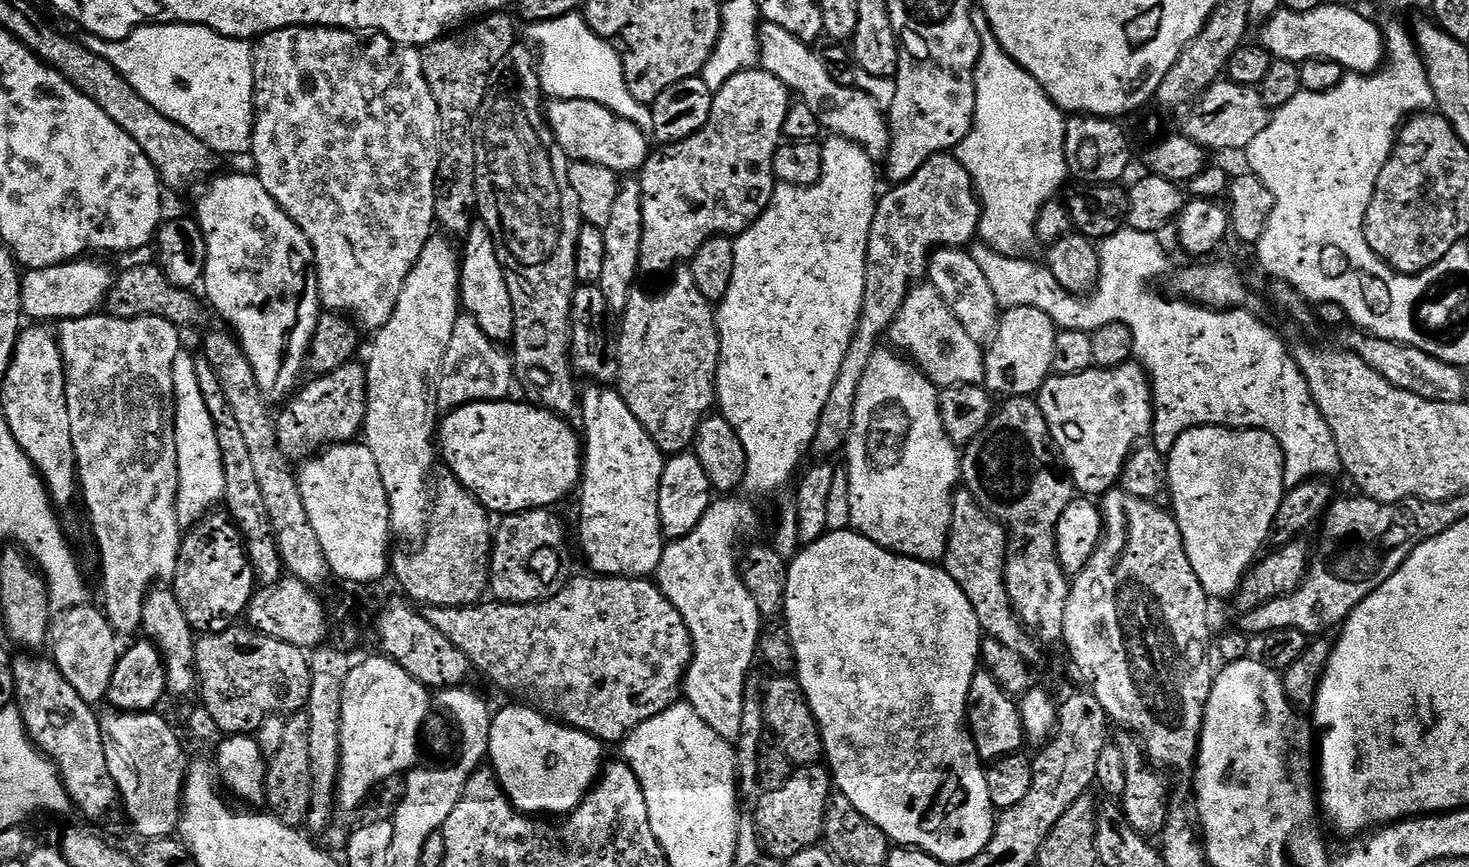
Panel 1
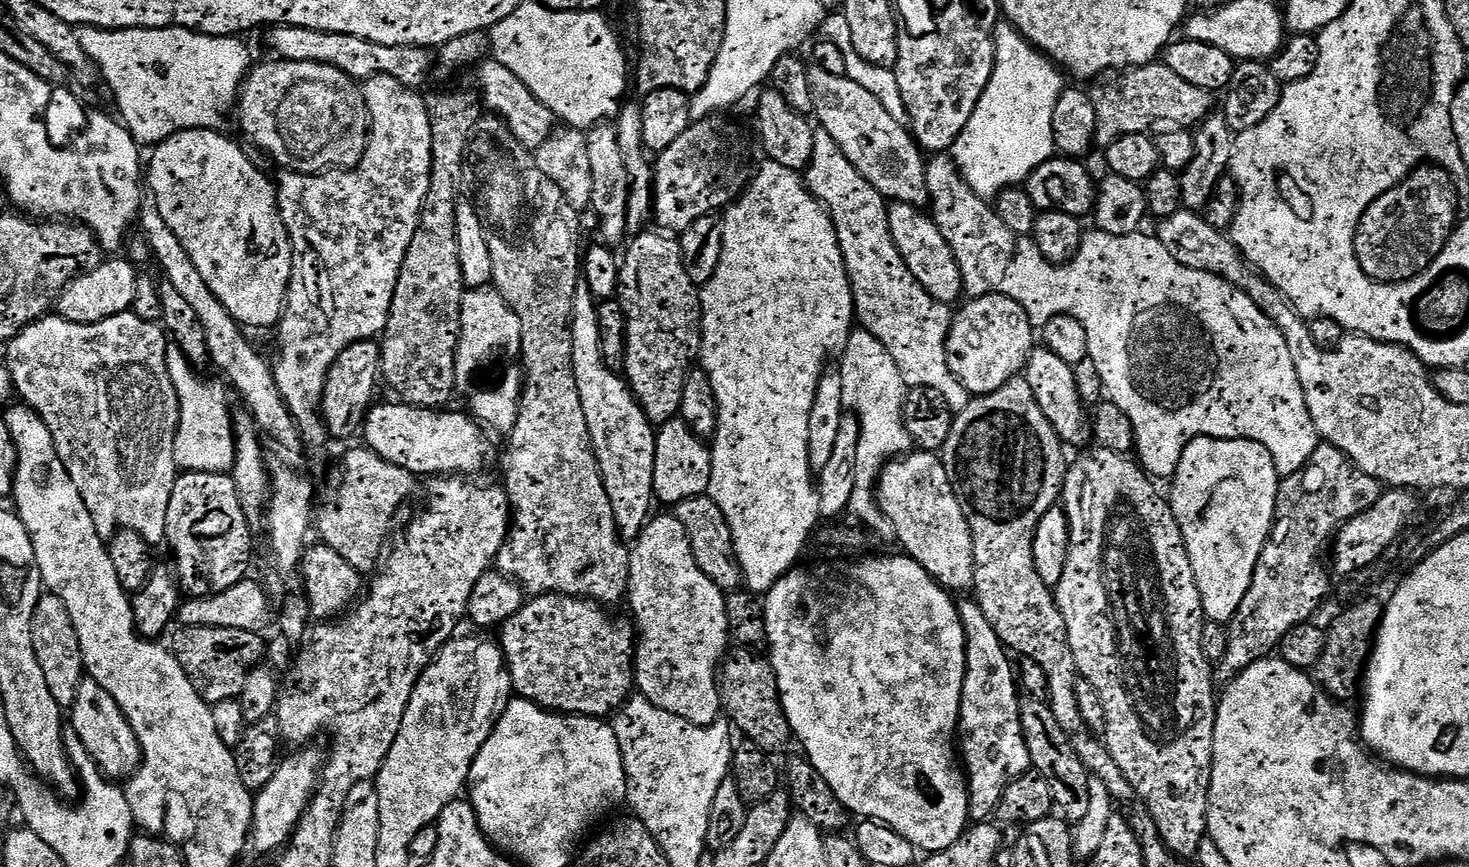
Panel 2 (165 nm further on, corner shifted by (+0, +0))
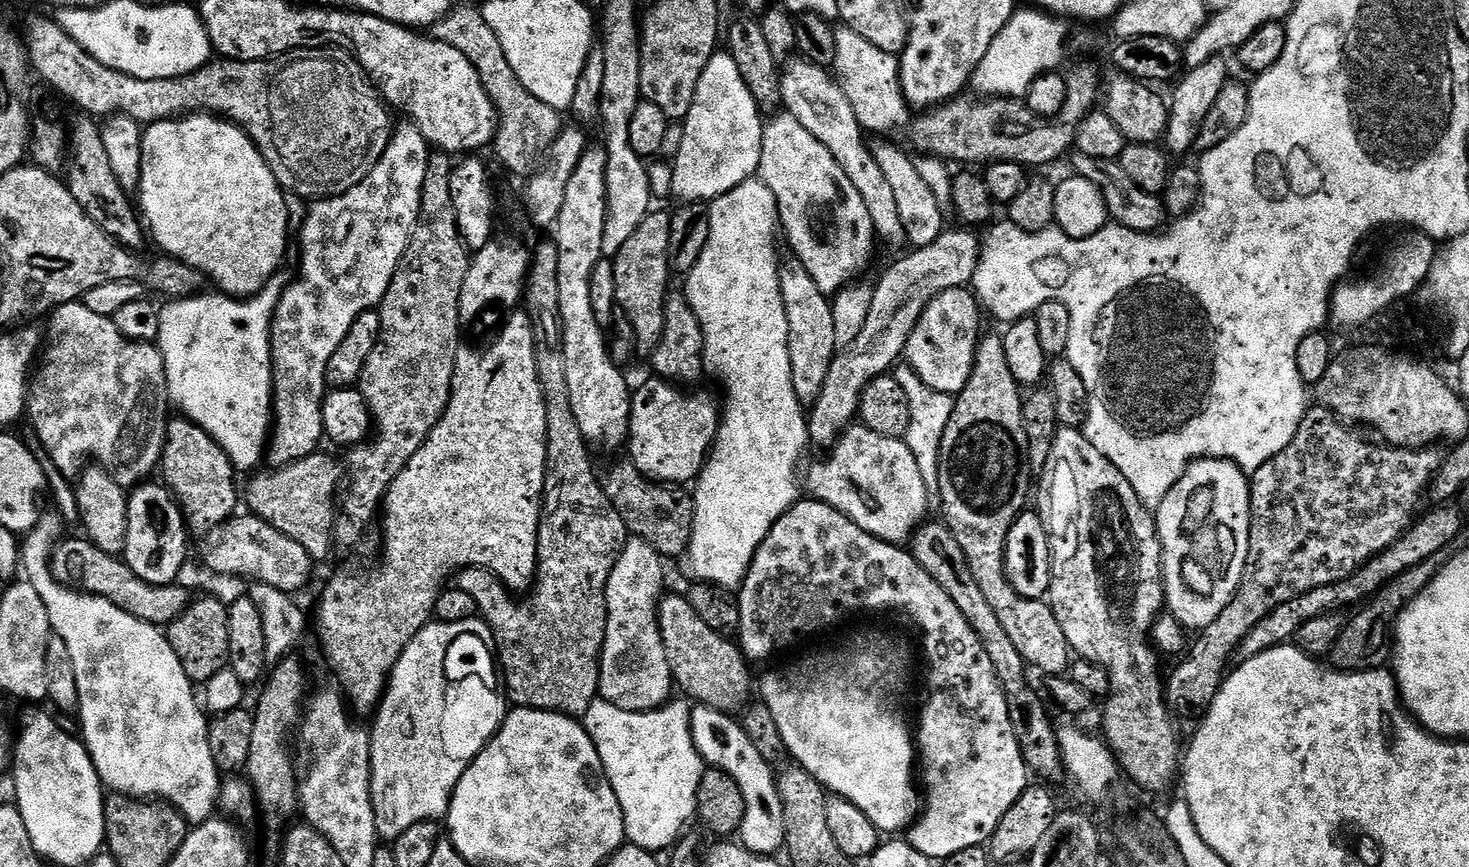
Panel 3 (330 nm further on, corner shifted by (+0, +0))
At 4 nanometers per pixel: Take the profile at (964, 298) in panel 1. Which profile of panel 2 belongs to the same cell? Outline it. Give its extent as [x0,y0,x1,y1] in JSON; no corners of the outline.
[887,201,963,306]

